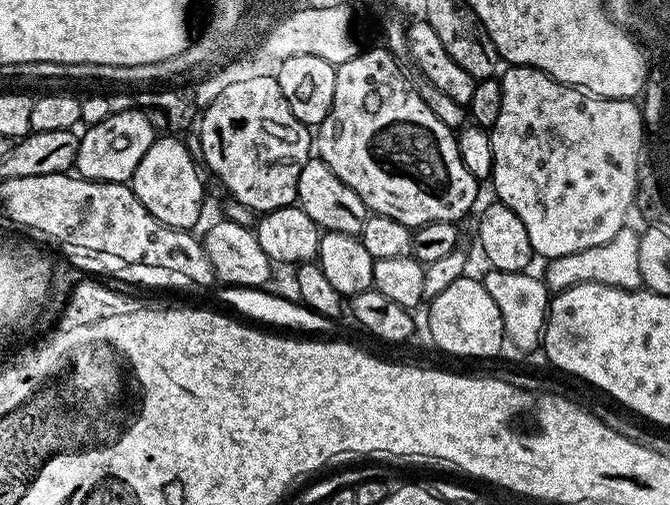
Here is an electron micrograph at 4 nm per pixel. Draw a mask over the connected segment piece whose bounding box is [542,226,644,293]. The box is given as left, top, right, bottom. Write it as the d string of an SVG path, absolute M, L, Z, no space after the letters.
M626 226L610 238L610 242L602 242L602 246L590 246L590 250L582 250L578 254L566 254L562 258L547 261L548 269L542 272L542 279L553 293L566 290L575 284L601 284L625 288L631 292L644 288L642 266L638 264L638 248L640 232Z

